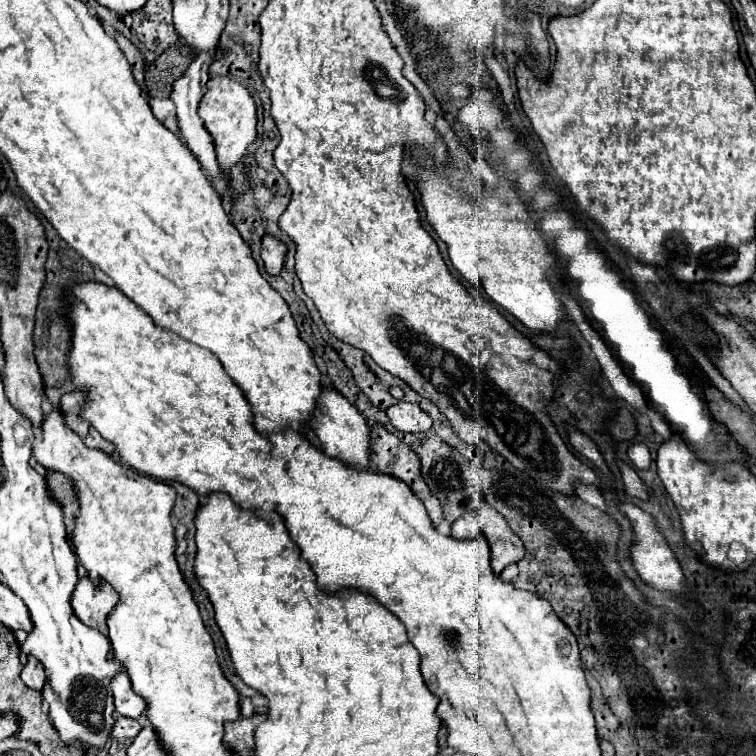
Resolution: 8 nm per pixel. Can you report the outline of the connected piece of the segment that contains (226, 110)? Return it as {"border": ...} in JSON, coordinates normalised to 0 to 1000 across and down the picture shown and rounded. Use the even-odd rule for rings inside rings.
{"border":[[[299,101],[275,106],[275,122],[262,138],[262,153],[270,159],[270,169],[283,185],[286,209],[296,228],[304,228],[307,220],[312,220],[323,206],[328,193],[339,185],[339,138],[328,119]]]}

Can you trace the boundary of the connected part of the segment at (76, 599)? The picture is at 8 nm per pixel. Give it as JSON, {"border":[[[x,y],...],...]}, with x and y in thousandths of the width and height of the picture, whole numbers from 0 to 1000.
{"border":[[[111,762],[106,765],[101,783],[95,786],[95,804],[111,825],[116,825],[119,831],[130,831],[140,841],[140,815],[153,802],[153,794],[153,783],[148,783],[148,778],[140,770],[124,772],[116,762]]]}

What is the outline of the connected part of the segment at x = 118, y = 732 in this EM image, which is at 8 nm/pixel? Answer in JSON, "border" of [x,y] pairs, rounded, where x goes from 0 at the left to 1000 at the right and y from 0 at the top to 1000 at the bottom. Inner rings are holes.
{"border":[[[156,947],[151,960],[148,960],[148,974],[151,976],[180,976],[185,968],[185,955],[177,950],[167,950],[167,947]]]}

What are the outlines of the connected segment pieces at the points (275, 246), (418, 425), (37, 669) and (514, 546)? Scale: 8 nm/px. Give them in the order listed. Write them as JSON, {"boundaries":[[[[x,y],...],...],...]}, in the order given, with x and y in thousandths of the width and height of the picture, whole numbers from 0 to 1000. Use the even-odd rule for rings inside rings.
{"boundaries":[[[[349,312],[347,315],[347,344],[349,344],[349,352],[352,352],[352,360],[354,362],[370,362],[373,352],[376,352],[376,336],[378,336],[378,323],[370,320],[368,315],[362,312]]],[[[529,532],[521,534],[511,542],[516,558],[521,561],[524,569],[529,571],[563,571],[571,563],[571,553],[566,548],[561,548],[556,542],[553,534],[542,534],[542,532]]],[[[37,868],[37,878],[34,878],[32,886],[29,886],[29,902],[32,902],[37,910],[50,913],[50,915],[56,915],[56,910],[58,910],[58,905],[61,905],[58,881],[56,881],[48,870],[42,870],[42,868]]],[[[653,675],[643,677],[643,712],[651,730],[651,754],[661,759],[672,746],[688,743],[693,738],[693,720],[672,698],[669,688]]]]}

